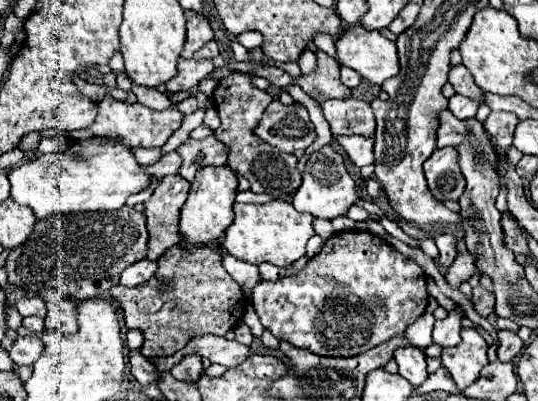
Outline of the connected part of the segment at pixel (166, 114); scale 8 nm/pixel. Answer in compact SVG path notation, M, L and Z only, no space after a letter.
M104 97L100 103L98 103L98 117L96 121L84 129L84 131L56 131L56 135L66 135L70 139L88 139L88 137L120 137L120 141L128 143L130 147L144 147L144 149L152 149L152 147L162 147L168 137L182 125L182 119L184 115L178 111L176 105L172 105L170 109L166 111L154 111L154 109L148 109L146 105L142 103L124 103L124 101L118 101L118 99L112 99L112 97Z

